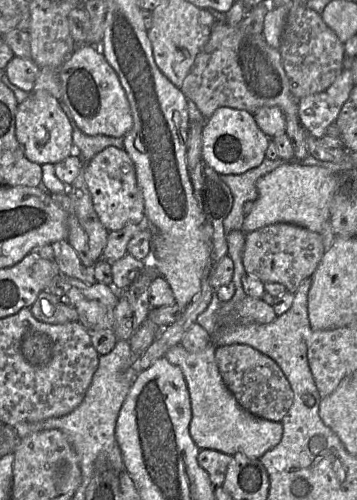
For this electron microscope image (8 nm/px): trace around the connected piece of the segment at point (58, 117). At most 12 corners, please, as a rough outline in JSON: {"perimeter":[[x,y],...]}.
{"perimeter":[[30,93],[16,111],[26,158],[57,164],[74,152],[61,101]]}

